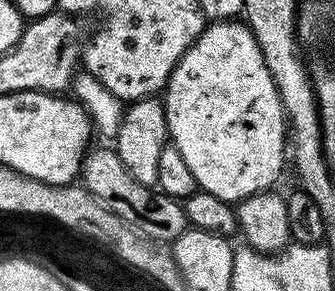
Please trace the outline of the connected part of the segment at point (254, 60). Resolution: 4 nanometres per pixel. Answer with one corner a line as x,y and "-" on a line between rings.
233,19
231,21
217,21
205,27
200,33
200,38
184,52
182,59
174,67
172,74
168,76
167,86
162,93
162,100
171,144
181,153
182,159
185,160
186,165
190,169
190,174
194,177
197,186
201,190
208,192
210,195
217,196
220,200
238,203
250,195
263,193
275,186
272,184
279,179
284,165
286,169
286,118
284,108
280,102
280,96
278,95
278,87
266,67
262,51
258,47
254,35
248,30
247,24

